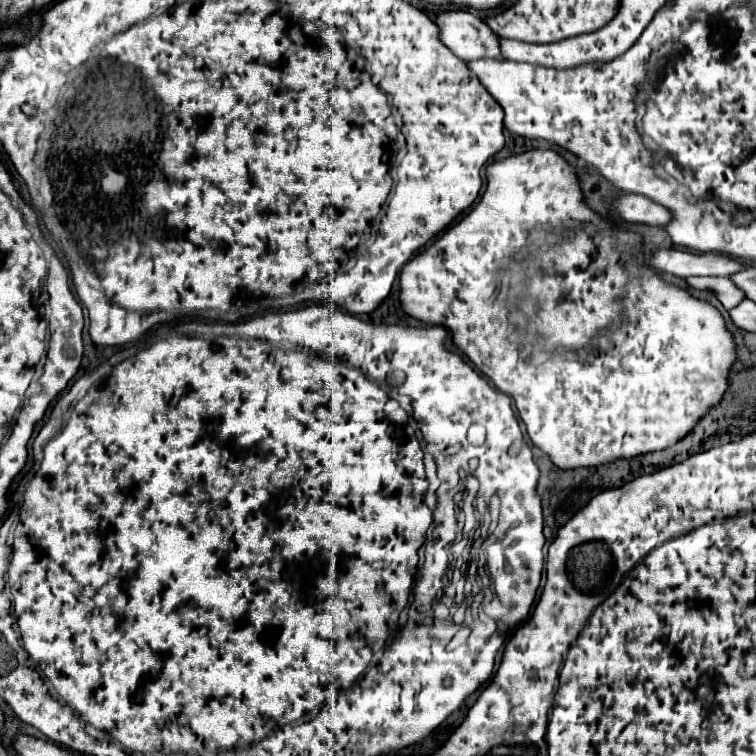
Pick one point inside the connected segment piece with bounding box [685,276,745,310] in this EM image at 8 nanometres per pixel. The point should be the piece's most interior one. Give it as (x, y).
(723, 288)

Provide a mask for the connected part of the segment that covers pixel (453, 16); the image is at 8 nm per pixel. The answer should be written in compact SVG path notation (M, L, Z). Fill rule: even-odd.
M443 10L437 12L435 24L439 28L439 40L459 58L501 58L497 34L475 14L467 10Z

